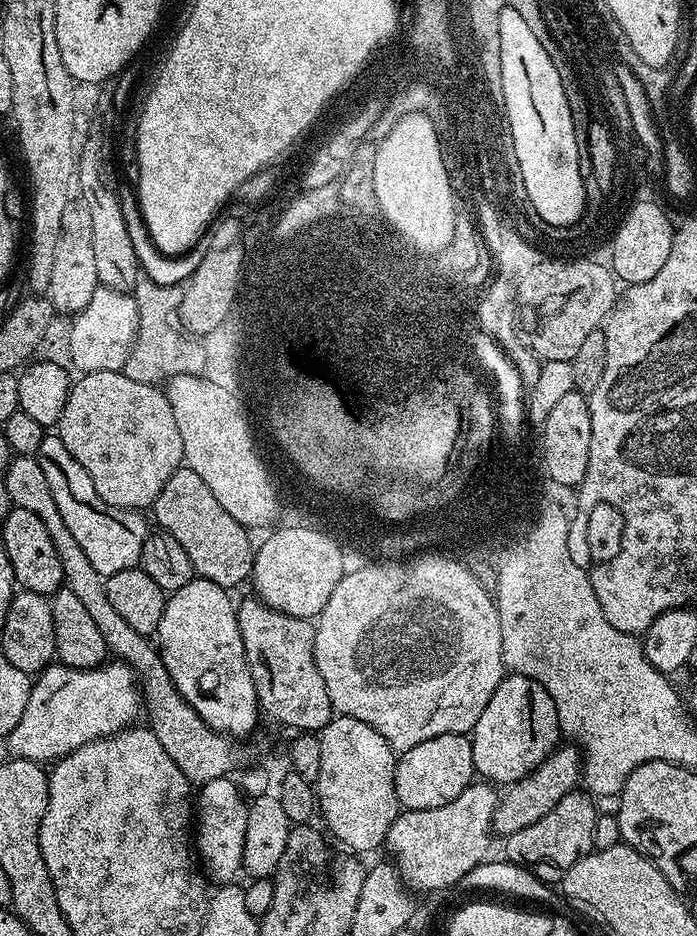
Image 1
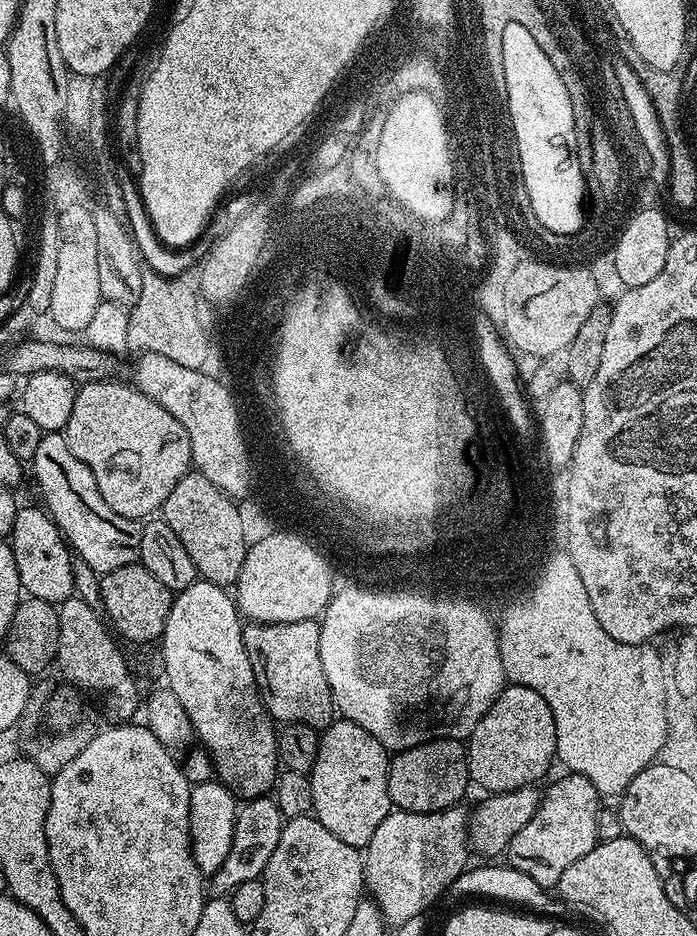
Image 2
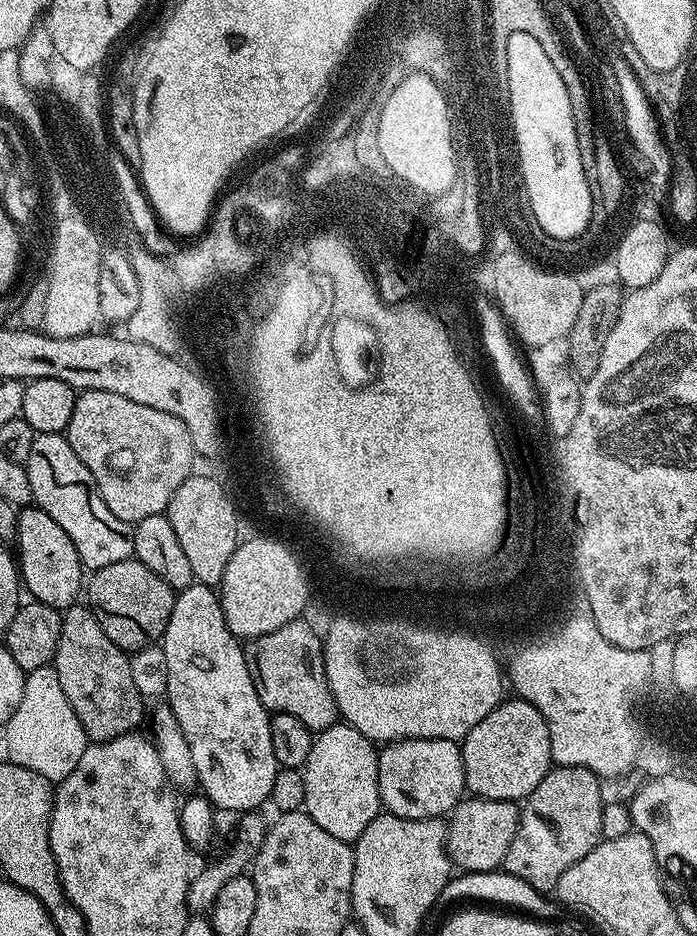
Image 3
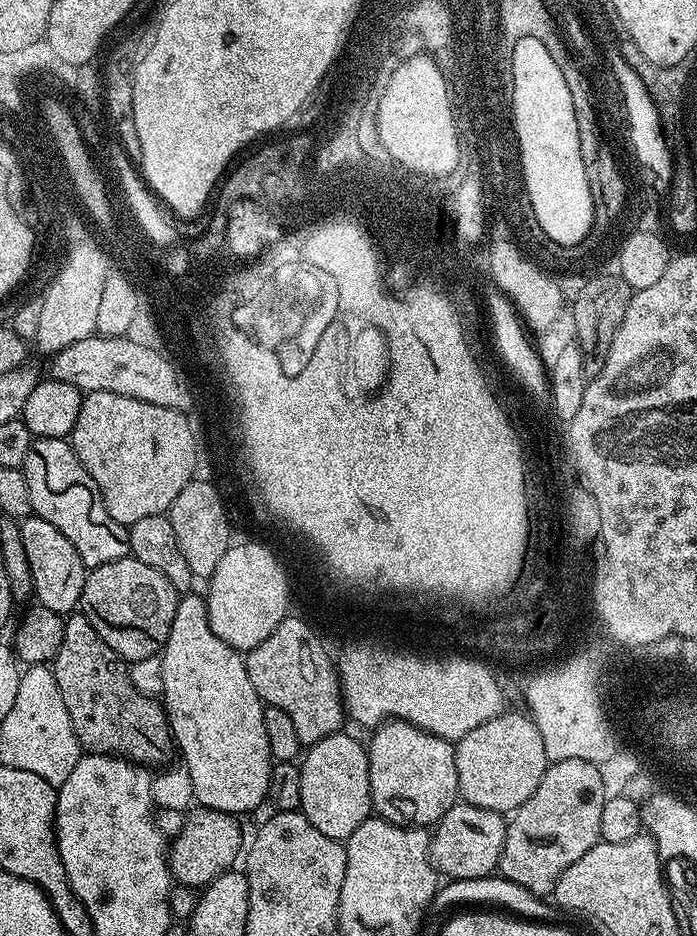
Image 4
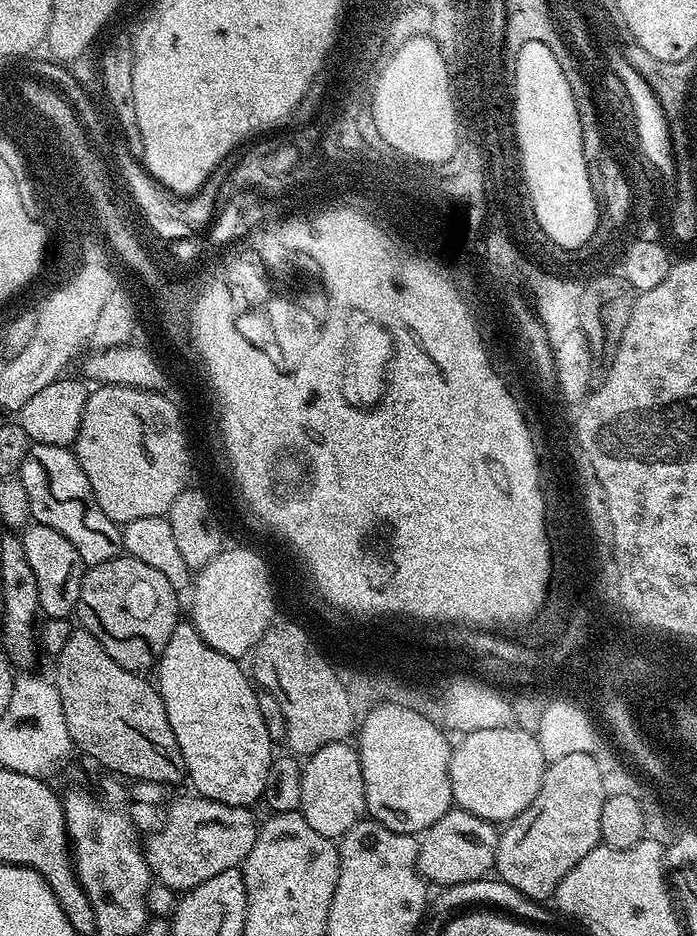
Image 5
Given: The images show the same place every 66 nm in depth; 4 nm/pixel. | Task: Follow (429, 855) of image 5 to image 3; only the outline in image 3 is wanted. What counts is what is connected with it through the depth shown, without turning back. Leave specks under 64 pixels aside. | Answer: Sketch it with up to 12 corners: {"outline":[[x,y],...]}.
{"outline":[[465,798],[452,809],[448,857],[497,871],[518,830],[510,800]]}

